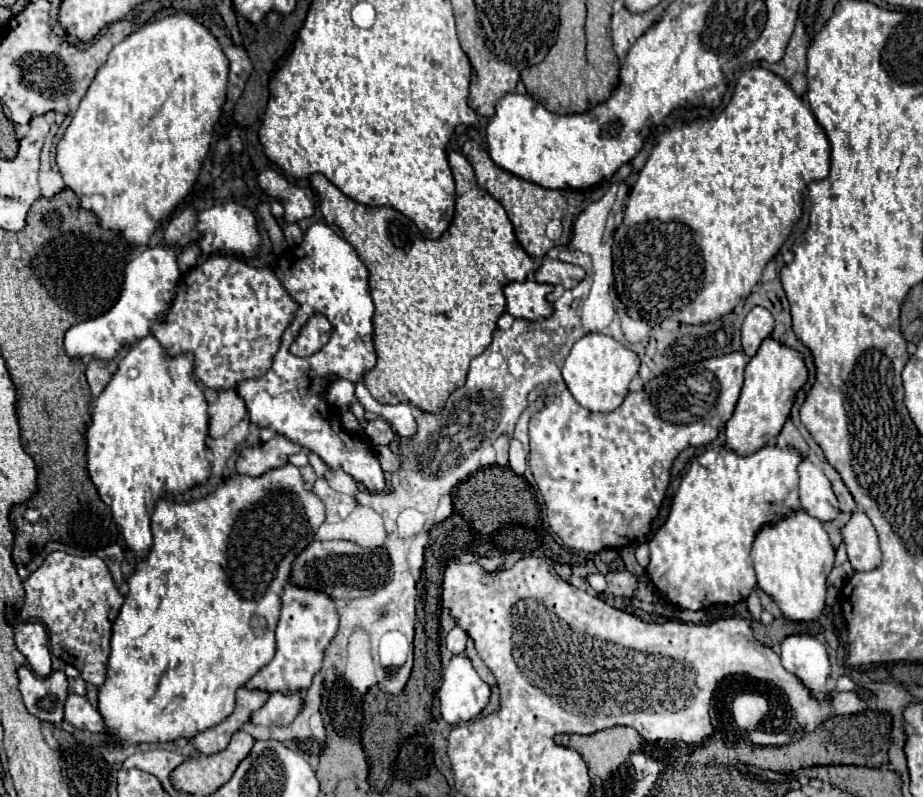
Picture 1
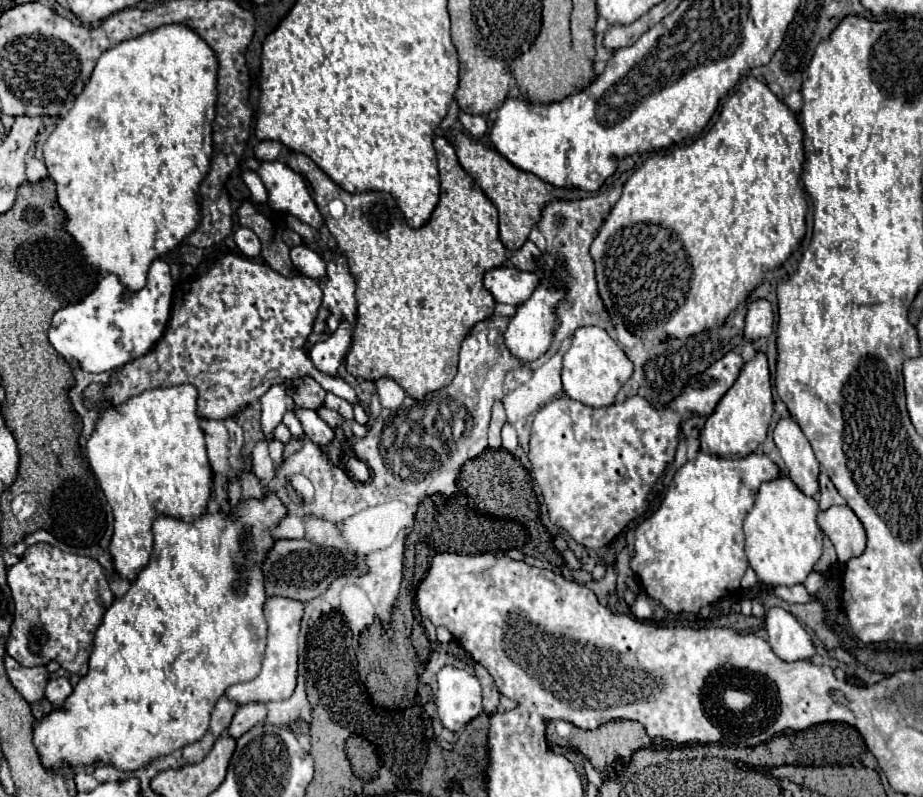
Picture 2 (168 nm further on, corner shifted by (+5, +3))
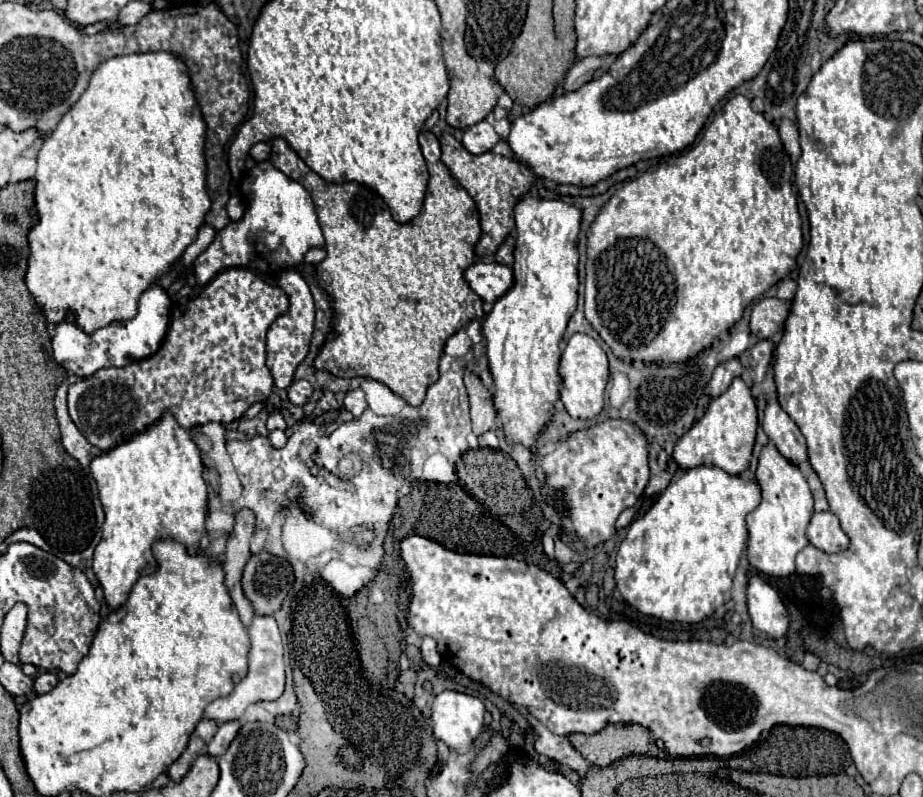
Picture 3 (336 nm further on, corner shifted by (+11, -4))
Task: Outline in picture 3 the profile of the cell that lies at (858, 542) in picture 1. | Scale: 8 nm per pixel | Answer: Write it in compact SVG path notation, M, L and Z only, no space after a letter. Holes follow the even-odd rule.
M814 513L806 531L808 541L824 553L842 553L850 545L850 537L842 531L840 519L830 513Z

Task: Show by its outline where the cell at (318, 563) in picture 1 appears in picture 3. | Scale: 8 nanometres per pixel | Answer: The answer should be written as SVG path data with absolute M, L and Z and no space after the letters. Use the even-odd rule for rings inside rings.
M268 551L252 555L242 575L244 593L260 615L274 615L282 607L288 591L292 589L292 581L292 565L284 559L278 561L278 557Z

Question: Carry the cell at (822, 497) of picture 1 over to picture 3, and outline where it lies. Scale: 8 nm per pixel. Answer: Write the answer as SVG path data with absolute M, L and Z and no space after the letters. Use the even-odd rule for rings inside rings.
M770 401L764 411L764 433L774 443L774 447L780 451L784 459L788 459L794 465L802 465L808 461L808 447L806 439L800 433L800 427L780 409L778 401Z

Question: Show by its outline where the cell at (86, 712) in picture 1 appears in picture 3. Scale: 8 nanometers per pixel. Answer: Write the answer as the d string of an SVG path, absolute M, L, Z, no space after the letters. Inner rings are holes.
M42 673L34 679L34 691L38 695L44 695L44 693L52 691L56 685L58 685L58 677L54 673Z

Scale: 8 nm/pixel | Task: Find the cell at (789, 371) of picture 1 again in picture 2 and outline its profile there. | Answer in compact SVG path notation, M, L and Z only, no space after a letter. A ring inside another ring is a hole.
M756 354L754 360L746 362L734 386L720 398L714 412L706 418L704 428L700 430L700 450L706 454L726 456L726 458L744 458L758 450L766 440L768 424L772 420L772 388L770 388L770 370L764 354Z

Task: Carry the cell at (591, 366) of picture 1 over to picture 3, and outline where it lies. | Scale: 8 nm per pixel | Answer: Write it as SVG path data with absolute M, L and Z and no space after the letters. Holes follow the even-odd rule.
M574 333L566 343L558 371L560 371L560 399L566 411L574 419L596 417L604 407L604 389L610 377L608 357L604 349L598 345L598 341L586 333Z

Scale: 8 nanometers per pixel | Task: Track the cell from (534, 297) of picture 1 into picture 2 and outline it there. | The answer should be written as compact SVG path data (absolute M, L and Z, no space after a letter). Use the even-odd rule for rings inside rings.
M504 264L484 274L484 288L494 296L496 302L518 306L530 298L538 284L538 274L522 272L516 266Z

